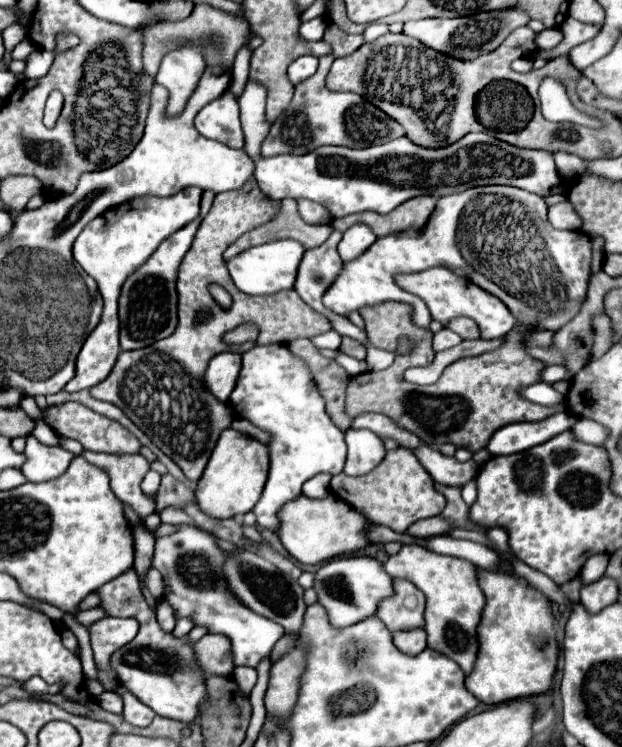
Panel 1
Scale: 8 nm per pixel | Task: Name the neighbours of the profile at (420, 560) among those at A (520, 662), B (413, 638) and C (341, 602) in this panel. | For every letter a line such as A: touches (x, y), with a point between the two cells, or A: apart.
A: touches (479, 621)
B: touches (426, 636)
C: touches (387, 571)

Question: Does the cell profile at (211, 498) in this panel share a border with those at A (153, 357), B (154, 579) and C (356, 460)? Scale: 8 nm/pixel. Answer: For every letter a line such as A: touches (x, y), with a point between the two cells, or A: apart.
A: touches (211, 452)
B: apart
C: apart

